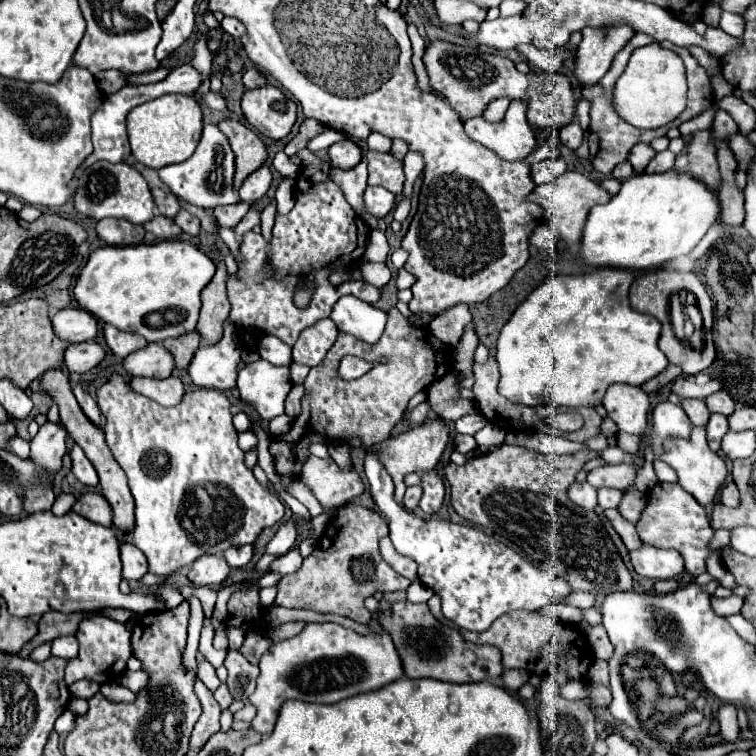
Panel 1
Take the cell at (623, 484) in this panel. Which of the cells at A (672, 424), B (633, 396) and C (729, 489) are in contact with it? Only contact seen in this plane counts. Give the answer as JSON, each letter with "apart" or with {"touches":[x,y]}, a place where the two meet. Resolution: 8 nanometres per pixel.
{"A":"apart","B":"apart","C":"apart"}

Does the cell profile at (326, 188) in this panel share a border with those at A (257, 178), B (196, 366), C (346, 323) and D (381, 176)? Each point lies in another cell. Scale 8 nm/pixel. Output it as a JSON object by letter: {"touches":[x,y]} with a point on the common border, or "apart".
{"A":"apart","B":{"touches":[237,332]},"C":{"touches":[350,295]},"D":"apart"}

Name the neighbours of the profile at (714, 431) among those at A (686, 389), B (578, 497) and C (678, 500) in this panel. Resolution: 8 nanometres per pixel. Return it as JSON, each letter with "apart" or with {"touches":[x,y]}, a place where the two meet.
{"A":"apart","B":"apart","C":"apart"}

